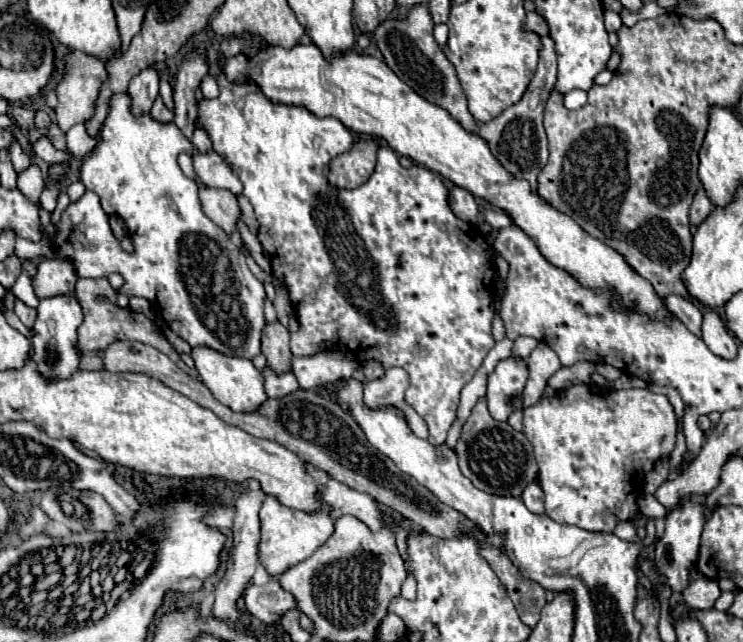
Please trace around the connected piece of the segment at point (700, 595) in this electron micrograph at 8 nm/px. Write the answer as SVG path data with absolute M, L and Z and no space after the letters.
M694 579L684 591L682 597L690 609L708 609L708 579Z

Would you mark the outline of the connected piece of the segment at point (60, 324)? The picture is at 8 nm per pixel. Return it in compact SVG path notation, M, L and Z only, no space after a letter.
M58 295L42 299L38 305L38 319L34 323L34 337L32 337L32 359L38 363L38 371L50 379L66 379L70 377L80 363L78 357L78 341L76 329L82 323L82 307L76 295Z

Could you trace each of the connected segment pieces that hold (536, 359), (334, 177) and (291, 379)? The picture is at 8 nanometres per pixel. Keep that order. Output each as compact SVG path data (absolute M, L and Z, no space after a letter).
M538 343L538 347L530 353L530 357L526 359L528 369L530 369L530 379L524 387L524 405L534 405L540 401L540 395L548 383L548 379L562 367L558 355L546 345L546 343Z
M356 141L350 153L332 159L326 167L326 179L332 187L354 189L374 171L378 141Z
M264 367L262 375L264 375L264 389L266 389L268 397L284 397L284 395L292 393L294 389L298 389L298 381L296 381L294 373L290 373L290 371L274 373L272 369Z

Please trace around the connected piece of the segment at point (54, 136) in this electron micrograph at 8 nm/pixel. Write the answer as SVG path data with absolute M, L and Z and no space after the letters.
M52 123L52 125L50 125L48 139L52 141L52 145L54 145L56 149L60 149L60 151L66 151L65 133L58 127L58 125L56 125L56 123Z

